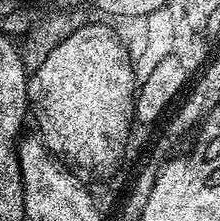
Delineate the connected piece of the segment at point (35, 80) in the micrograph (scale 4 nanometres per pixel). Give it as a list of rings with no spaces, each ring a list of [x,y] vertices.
[[[90,21],[71,33],[45,58],[38,71],[29,75],[29,111],[35,114],[39,126],[38,138],[51,150],[51,154],[67,155],[70,163],[81,165],[115,164],[118,149],[123,148],[127,124],[136,122],[135,96],[137,76],[126,47],[116,35],[116,28]]]

